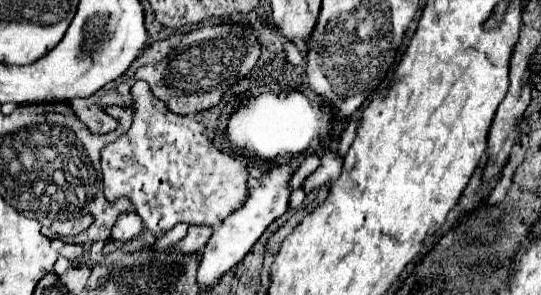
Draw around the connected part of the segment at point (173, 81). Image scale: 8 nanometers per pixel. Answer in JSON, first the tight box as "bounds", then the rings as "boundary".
{"bounds":[68,22,260,134],"boundary":[[[222,22],[212,26],[202,26],[186,34],[174,34],[166,40],[152,42],[146,52],[142,52],[130,68],[106,88],[98,90],[90,98],[74,98],[68,102],[72,112],[90,128],[94,134],[110,132],[110,116],[102,112],[102,106],[118,104],[130,108],[130,86],[136,80],[146,80],[156,98],[160,98],[172,112],[192,116],[214,108],[222,96],[238,84],[242,78],[248,78],[260,56],[260,44],[256,30],[244,22]]]}

